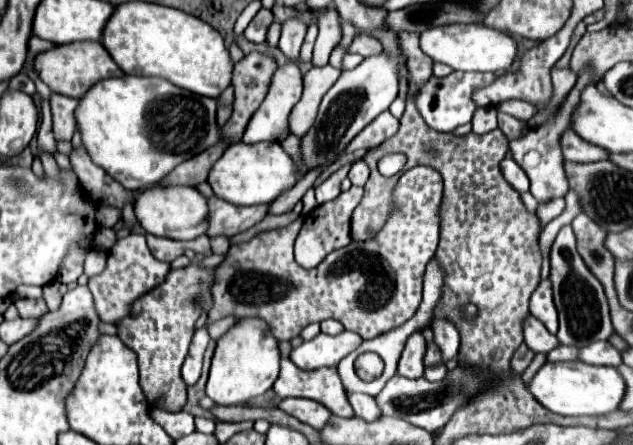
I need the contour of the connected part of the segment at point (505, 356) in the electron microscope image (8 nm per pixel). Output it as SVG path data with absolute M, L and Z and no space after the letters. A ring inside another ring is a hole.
M400 33L404 53L408 53L408 73L410 89L406 99L406 111L400 119L400 129L384 145L370 149L364 161L370 167L370 179L364 185L364 197L352 215L352 239L364 241L374 237L382 229L390 213L390 195L400 175L382 177L376 163L386 153L404 153L408 163L402 171L416 165L428 165L440 171L444 179L444 197L440 205L440 245L436 257L444 261L448 277L444 279L444 301L436 309L436 317L450 317L462 337L460 343L460 363L476 365L480 369L496 369L502 373L508 369L510 359L518 345L522 343L522 323L530 315L528 301L536 285L540 283L540 219L530 213L520 193L502 177L500 161L508 153L508 139L500 129L486 135L468 133L456 137L452 133L438 133L430 129L416 107L412 105L412 93L432 75L432 59L428 59L420 45L416 33ZM474 303L478 307L478 317L474 323L460 317L460 307Z

